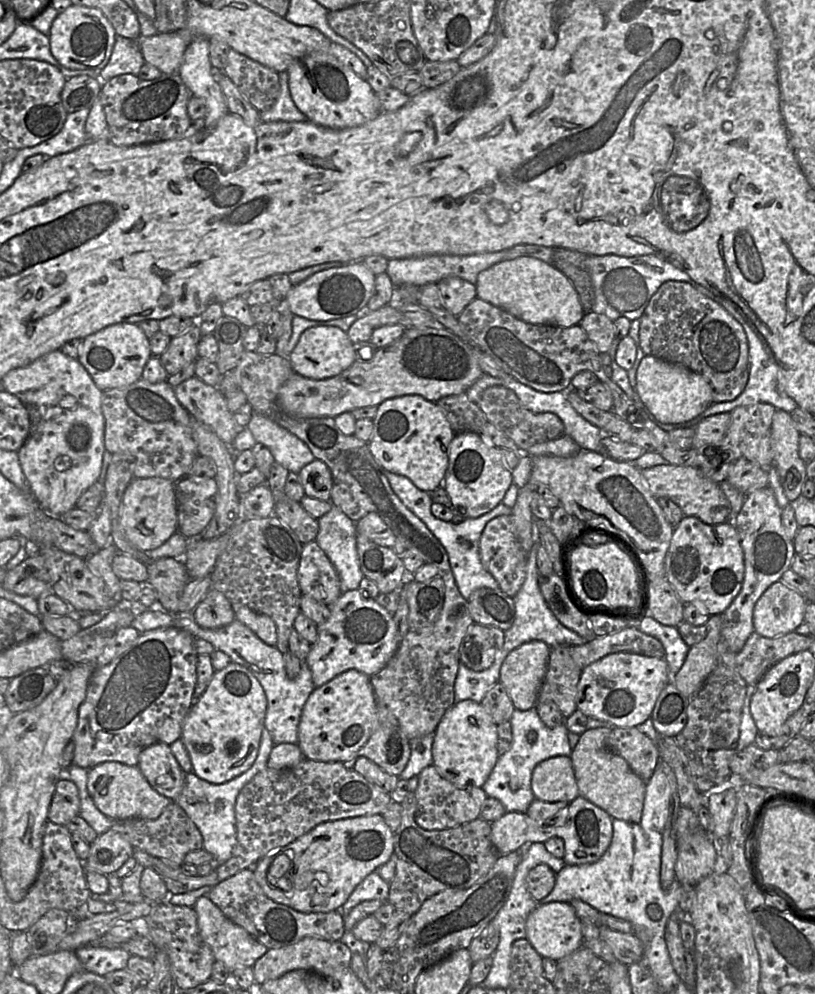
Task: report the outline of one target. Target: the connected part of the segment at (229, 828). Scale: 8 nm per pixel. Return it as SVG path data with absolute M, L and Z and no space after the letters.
M264 727L258 755L251 768L238 777L219 785L204 781L194 773L191 773L192 763L180 739L174 741L169 746L183 772L188 773L185 775L183 790L174 802L186 812L200 831L203 837L203 849L213 856L214 868L216 868L229 860L232 855L233 848L236 844L236 799L243 787L249 783L256 774L267 767L267 761L274 746L272 737L269 731Z

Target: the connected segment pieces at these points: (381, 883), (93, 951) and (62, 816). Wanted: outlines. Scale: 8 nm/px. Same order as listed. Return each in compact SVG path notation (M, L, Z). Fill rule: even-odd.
M377 871L366 876L353 890L348 900L340 907L341 915L345 917L352 908L363 901L380 900L383 903L388 902L389 883L386 882Z
M87 945L75 951L84 969L104 976L109 972L127 968L131 954L125 947L107 948Z
M66 776L56 784L48 810L48 820L66 826L80 812L80 798L77 786Z

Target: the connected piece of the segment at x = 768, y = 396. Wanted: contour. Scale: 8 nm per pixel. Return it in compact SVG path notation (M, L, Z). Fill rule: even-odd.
M741 323L748 341L749 350L749 378L743 392L732 401L714 402L705 411L698 416L701 419L711 415L732 411L734 408L742 405L751 405L758 402L765 402L773 405L776 409L782 409L791 412L798 407L798 404L787 395L783 385L780 383L780 370L772 355L763 347L759 339L753 333L746 323Z

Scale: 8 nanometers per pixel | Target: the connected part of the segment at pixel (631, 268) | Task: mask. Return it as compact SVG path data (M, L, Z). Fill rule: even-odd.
M615 254L589 255L587 259L585 259L585 267L591 276L595 294L591 311L598 314L604 314L611 321L620 317L625 317L632 321L628 335L634 340L636 346L636 359L632 368L627 371L629 384L631 388L634 389L634 396L632 400L636 406L644 411L647 417L662 430L669 432L674 429L684 429L684 427L677 426L677 424L665 424L659 422L649 412L636 392L636 373L641 360L645 356L640 346L639 329L640 318L648 302L664 282L675 280L688 282L689 284L693 283L696 285L696 281L675 265L671 264L662 257L655 255L641 255L633 257L624 257Z

